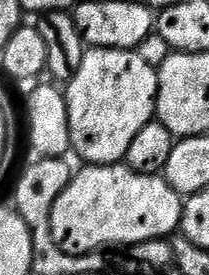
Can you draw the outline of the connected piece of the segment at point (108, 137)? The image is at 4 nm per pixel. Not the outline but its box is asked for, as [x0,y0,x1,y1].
[63,48,157,165]

